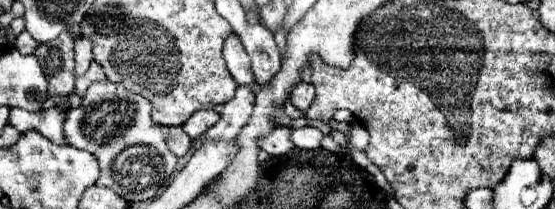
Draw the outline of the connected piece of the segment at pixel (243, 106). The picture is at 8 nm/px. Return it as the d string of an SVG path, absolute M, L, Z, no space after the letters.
M239 86L235 98L225 104L219 122L211 130L207 130L199 140L193 142L195 148L199 148L205 140L233 140L251 118L253 106L255 106L255 92L249 90L249 86Z

